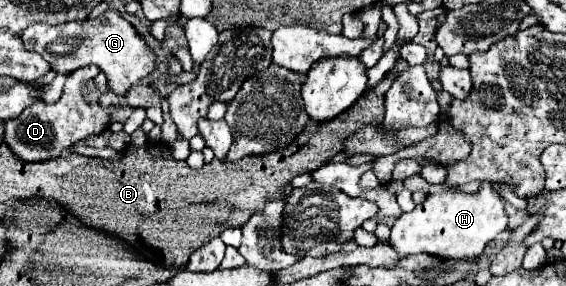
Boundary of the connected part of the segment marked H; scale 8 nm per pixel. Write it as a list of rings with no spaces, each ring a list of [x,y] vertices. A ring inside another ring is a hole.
[[[492,187],[476,193],[444,191],[428,195],[428,199],[422,205],[416,205],[414,211],[402,213],[390,231],[388,245],[402,257],[426,253],[450,261],[476,261],[490,241],[506,229],[506,225],[508,215],[504,211],[504,203]]]

